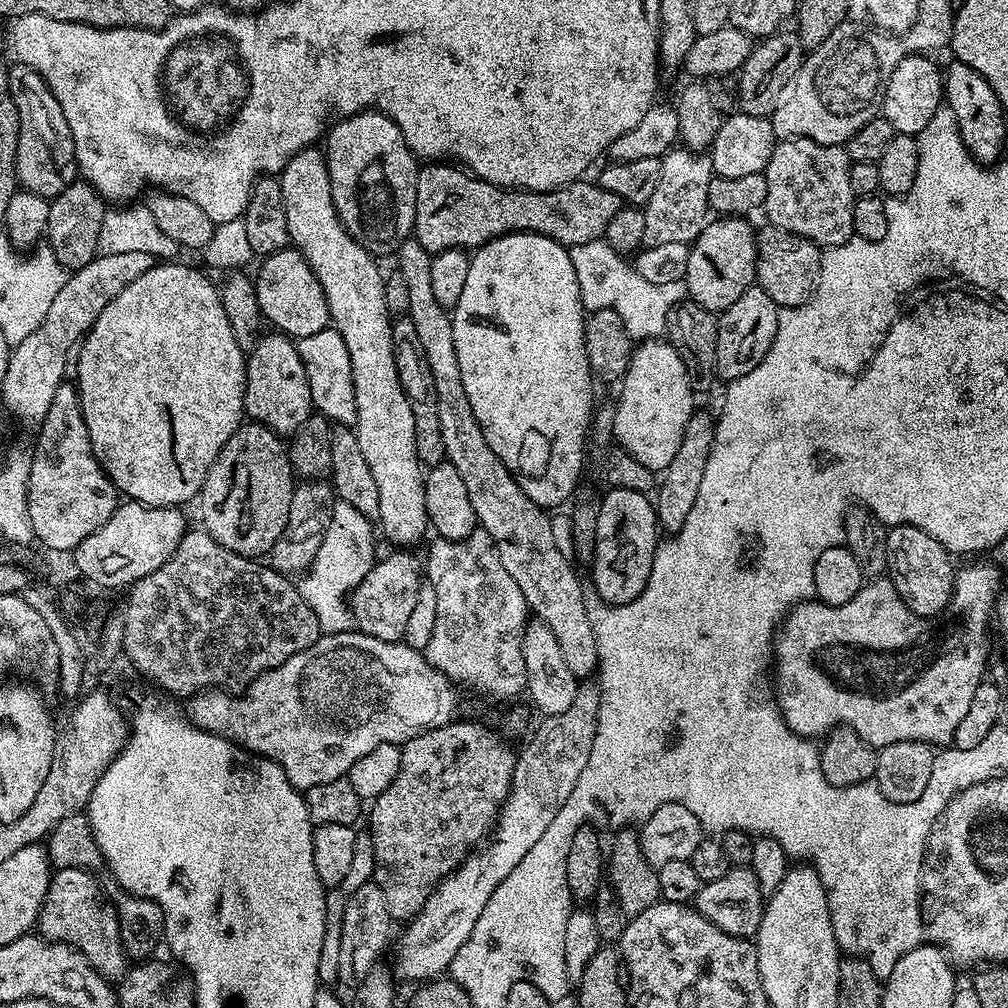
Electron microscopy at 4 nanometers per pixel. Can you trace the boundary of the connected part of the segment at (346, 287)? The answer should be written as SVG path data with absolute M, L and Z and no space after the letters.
M313 146L311 148L304 148L302 151L300 151L298 154L294 154L294 158L290 158L290 162L288 165L282 169L282 171L278 174L278 179L280 182L280 185L282 186L282 202L286 206L286 230L288 231L288 238L291 244L291 247L297 248L302 255L306 258L306 262L310 266L310 270L314 270L314 274L318 278L318 282L322 286L322 290L324 291L324 294L326 296L326 306L328 307L328 318L331 324L331 327L336 329L336 332L338 334L342 334L342 342L346 342L346 351L350 354L350 370L354 374L354 402L356 403L356 423L354 425L354 431L356 434L356 437L358 438L358 446L362 446L362 454L364 457L366 457L366 466L370 466L370 474L375 474L376 472L382 472L384 468L390 472L390 474L384 474L384 476L392 476L392 480L374 480L374 483L378 485L378 514L380 515L380 519L378 521L378 528L379 531L382 533L384 531L384 536L386 539L389 540L390 543L396 544L392 546L412 546L408 544L416 544L419 542L420 539L423 538L424 536L424 531L427 533L429 531L430 525L428 523L428 515L426 514L426 506L424 505L424 478L426 475L425 469L422 467L420 463L420 459L418 458L418 454L416 453L416 447L414 446L414 410L410 410L410 402L406 398L406 394L402 390L402 382L398 382L398 370L396 369L396 363L394 362L394 346L392 345L392 320L390 319L389 312L387 310L386 306L386 298L383 297L383 290L384 290L384 279L385 279L385 273L383 271L380 272L380 268L378 265L378 260L377 257L373 256L371 252L366 251L365 248L363 248L362 245L360 245L358 242L354 242L354 238L350 233L348 233L345 228L342 226L342 222L338 218L338 210L334 206L334 202L332 201L332 195L330 194L330 174L328 173L328 162L325 156L325 153L323 151L319 152L319 147Z

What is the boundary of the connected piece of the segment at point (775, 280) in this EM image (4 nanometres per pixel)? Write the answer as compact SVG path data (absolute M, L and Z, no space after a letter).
M761 227L756 233L756 284L780 308L797 308L812 297L820 280L821 249L785 228Z

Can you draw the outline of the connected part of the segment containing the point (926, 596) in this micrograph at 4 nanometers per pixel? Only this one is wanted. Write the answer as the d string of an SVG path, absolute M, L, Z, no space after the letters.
M898 524L888 528L886 538L887 579L891 580L902 602L919 616L939 617L952 597L952 583L956 572L952 568L953 557L926 530L913 524Z

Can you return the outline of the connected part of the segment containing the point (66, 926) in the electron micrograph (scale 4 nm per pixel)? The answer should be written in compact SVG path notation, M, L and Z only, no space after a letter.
M87 868L55 869L52 873L52 880L48 884L48 893L40 907L38 932L46 940L63 942L78 949L88 959L88 963L98 969L104 980L119 982L123 980L124 973L130 967L130 957L125 952L124 943L120 938L120 917L116 907L110 902L102 884L100 888L99 882L95 879L99 880Z

